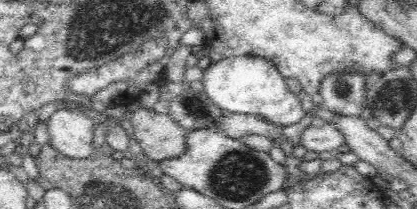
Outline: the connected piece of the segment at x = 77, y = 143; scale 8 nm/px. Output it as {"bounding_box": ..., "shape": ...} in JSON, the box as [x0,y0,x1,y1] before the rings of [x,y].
{"bounding_box":[45,109,97,160],"shape":[[[59,109],[45,119],[50,140],[47,144],[63,157],[83,160],[94,151],[93,136],[97,128],[81,111]]]}

